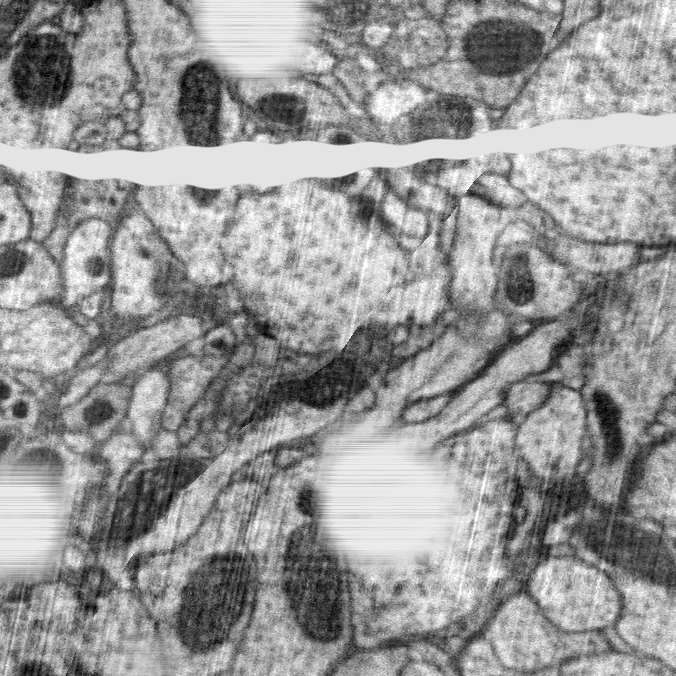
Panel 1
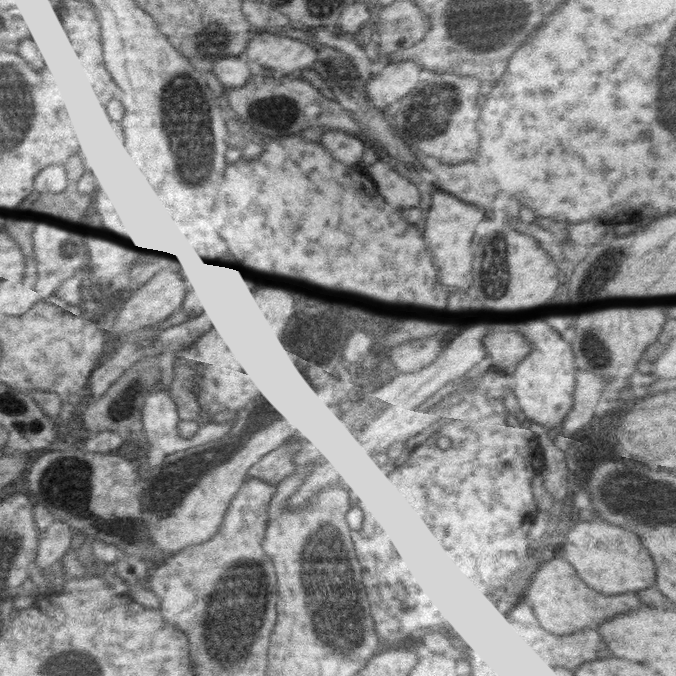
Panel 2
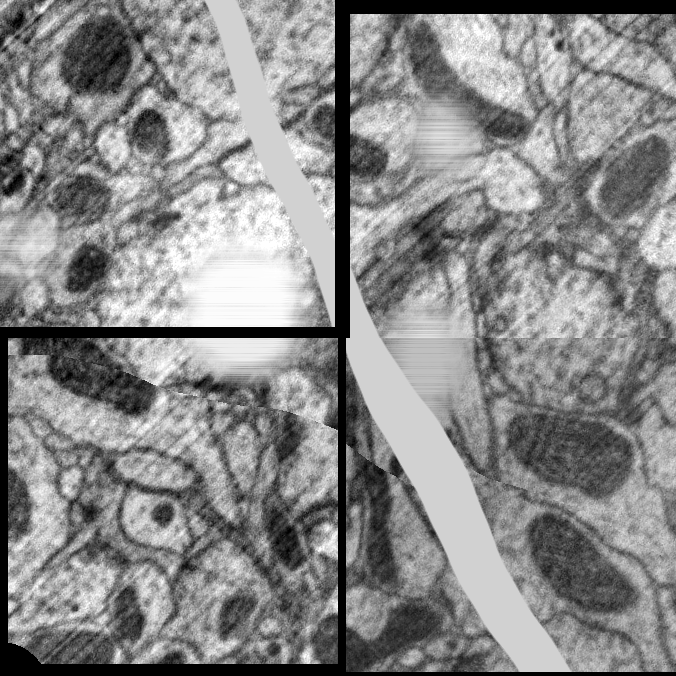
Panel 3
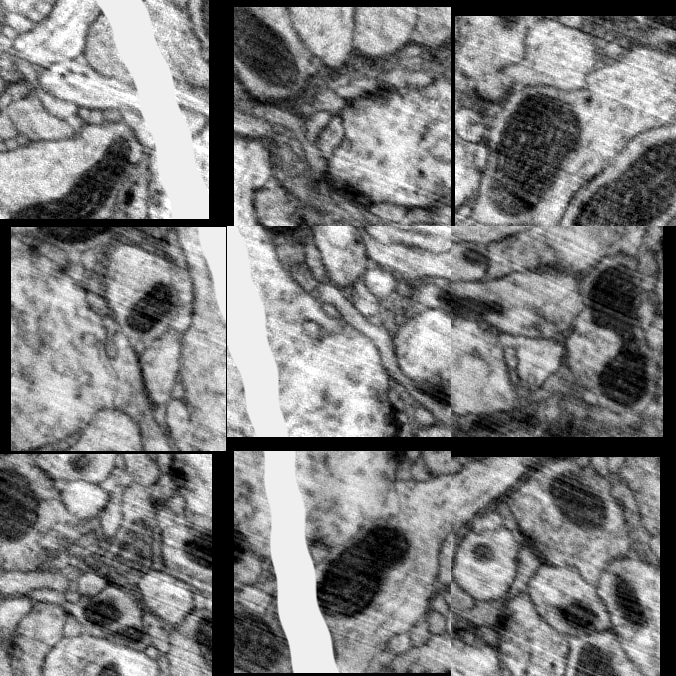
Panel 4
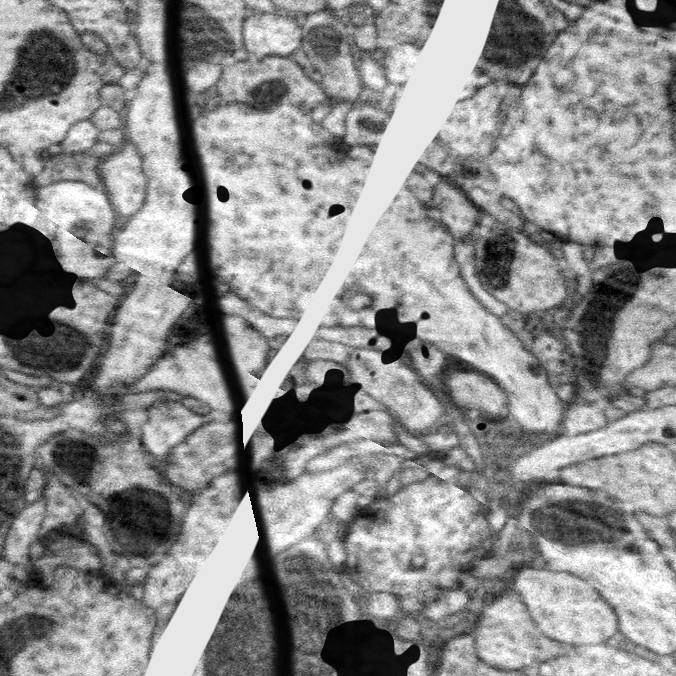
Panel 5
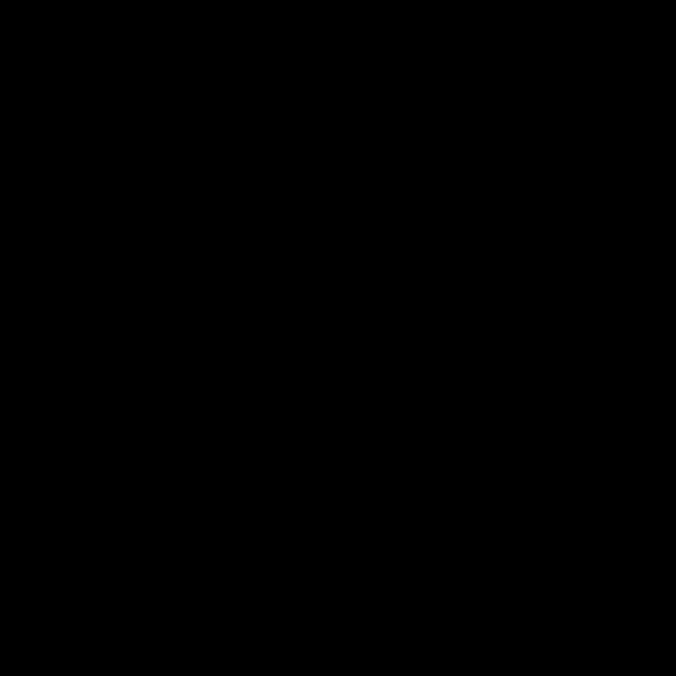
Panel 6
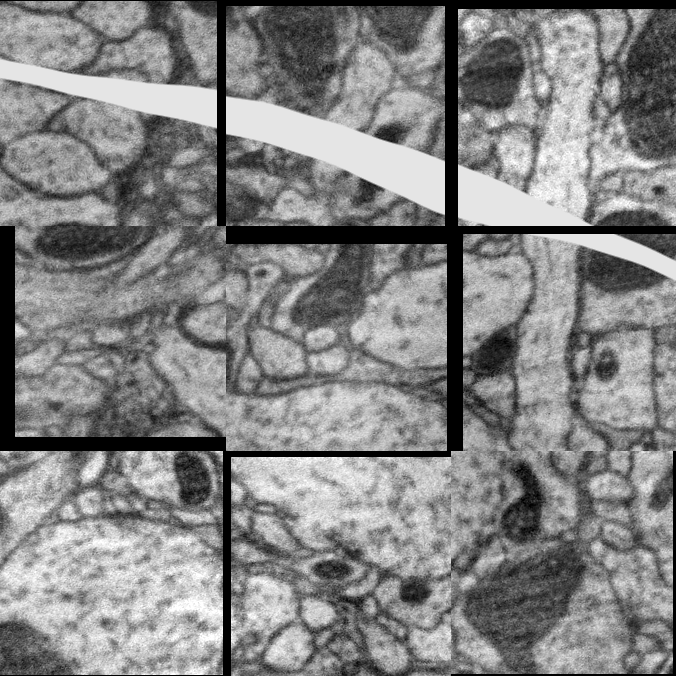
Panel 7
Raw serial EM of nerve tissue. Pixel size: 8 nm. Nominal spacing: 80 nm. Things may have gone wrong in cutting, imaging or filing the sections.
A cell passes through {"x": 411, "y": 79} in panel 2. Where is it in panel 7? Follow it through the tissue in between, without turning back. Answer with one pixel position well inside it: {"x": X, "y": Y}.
{"x": 290, "y": 648}

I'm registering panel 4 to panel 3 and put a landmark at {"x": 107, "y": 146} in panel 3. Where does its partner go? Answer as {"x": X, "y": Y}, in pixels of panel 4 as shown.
{"x": 94, "y": 507}

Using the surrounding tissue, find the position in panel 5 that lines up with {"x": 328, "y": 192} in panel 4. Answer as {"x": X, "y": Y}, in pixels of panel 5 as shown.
{"x": 456, "y": 441}

